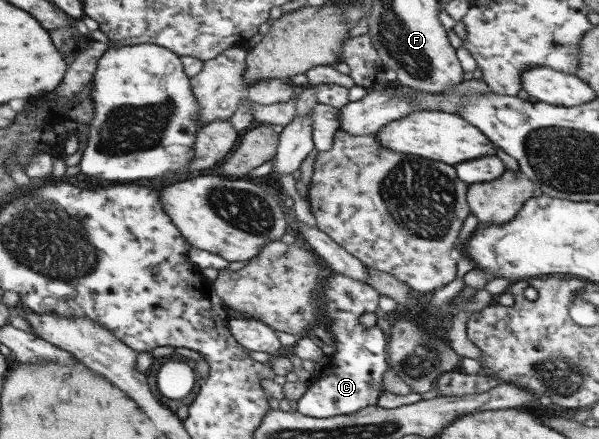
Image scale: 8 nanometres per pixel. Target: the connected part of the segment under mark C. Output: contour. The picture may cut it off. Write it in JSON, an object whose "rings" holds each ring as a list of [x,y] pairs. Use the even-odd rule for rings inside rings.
{"rings":[[[331,271],[322,281],[315,298],[323,319],[326,319],[325,329],[336,347],[336,351],[331,354],[335,362],[329,374],[322,378],[314,377],[314,381],[306,386],[306,391],[298,398],[296,411],[306,417],[326,419],[377,405],[378,396],[384,390],[381,379],[387,366],[384,349],[388,343],[376,324],[366,328],[360,324],[358,317],[363,313],[372,313],[379,307],[379,293],[370,285]]]}

